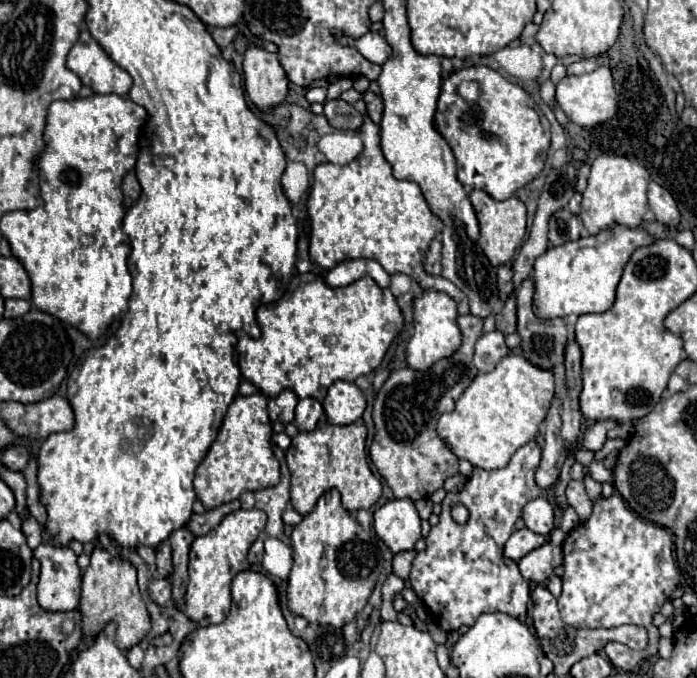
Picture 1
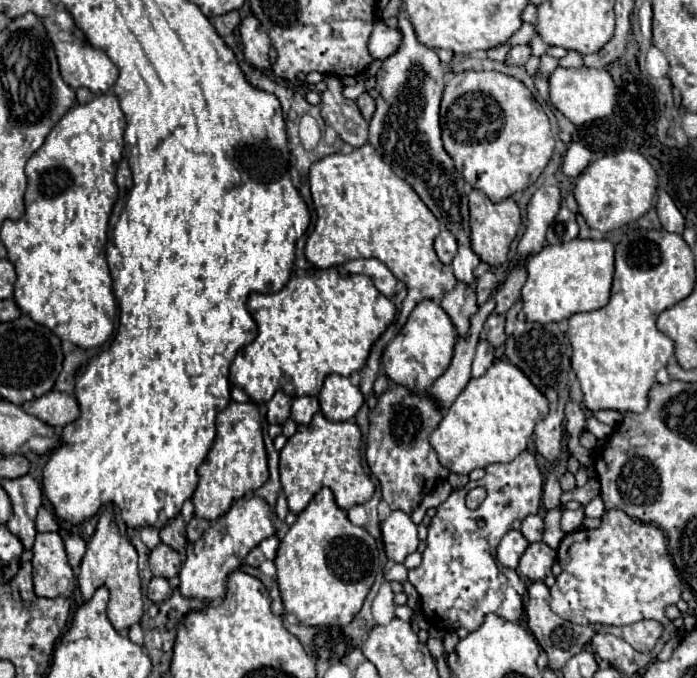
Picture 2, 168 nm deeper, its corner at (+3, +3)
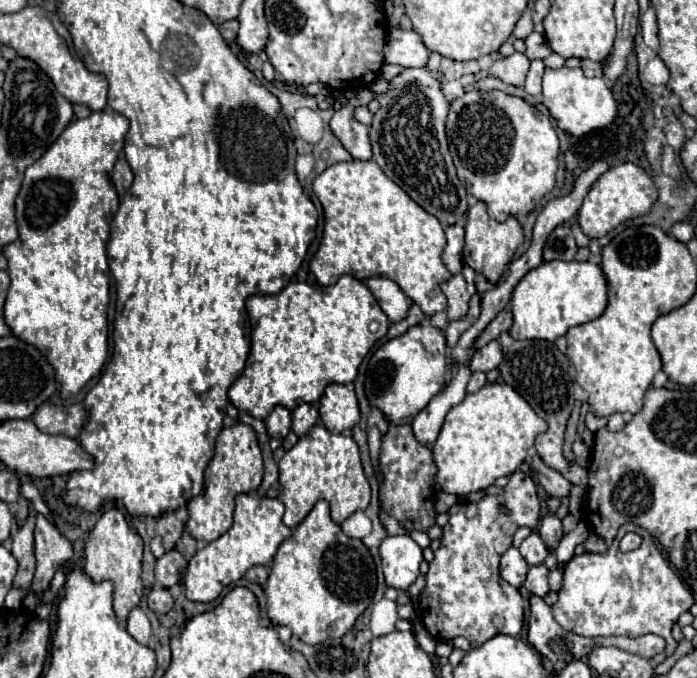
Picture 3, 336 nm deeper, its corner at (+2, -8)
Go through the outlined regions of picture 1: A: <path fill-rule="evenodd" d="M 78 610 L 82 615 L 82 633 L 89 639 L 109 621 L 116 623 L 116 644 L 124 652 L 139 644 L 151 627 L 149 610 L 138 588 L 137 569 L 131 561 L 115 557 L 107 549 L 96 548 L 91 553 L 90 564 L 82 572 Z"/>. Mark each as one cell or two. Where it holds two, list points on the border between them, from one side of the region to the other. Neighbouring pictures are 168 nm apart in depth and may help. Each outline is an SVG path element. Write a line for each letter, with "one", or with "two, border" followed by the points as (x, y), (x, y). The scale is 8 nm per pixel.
A: one

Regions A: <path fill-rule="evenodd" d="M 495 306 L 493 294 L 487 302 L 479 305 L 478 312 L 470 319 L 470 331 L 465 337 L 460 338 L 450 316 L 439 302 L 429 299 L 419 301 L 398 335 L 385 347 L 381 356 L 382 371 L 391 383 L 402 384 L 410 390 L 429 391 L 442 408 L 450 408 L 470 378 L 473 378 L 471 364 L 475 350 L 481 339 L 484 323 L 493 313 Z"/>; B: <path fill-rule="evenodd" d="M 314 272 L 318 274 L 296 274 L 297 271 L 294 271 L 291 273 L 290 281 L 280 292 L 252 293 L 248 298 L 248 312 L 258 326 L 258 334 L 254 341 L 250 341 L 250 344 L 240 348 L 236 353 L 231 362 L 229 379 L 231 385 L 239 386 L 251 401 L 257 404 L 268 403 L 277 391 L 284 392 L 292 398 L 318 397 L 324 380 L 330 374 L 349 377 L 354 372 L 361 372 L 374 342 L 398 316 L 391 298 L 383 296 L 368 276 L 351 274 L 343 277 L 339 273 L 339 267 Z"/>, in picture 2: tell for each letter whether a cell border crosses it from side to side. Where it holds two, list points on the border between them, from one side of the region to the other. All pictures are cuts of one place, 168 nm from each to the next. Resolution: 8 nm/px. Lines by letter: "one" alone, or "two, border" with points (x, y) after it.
A: two, border (458, 336), (447, 367), (433, 382), (429, 391)
B: one

